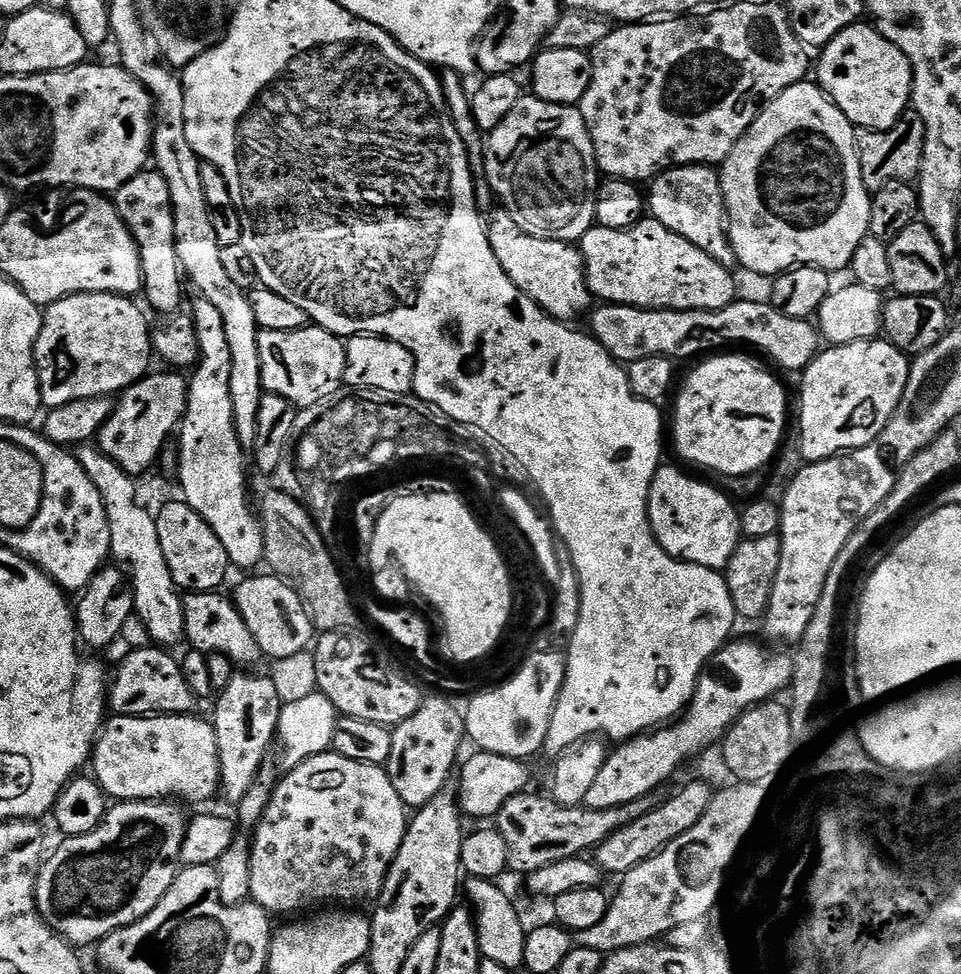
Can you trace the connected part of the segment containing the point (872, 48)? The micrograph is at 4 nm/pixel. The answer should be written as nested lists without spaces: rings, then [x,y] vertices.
[[[871,23],[851,24],[839,32],[819,56],[820,65],[814,68],[815,79],[857,129],[890,130],[900,115],[909,111],[912,64],[906,54],[877,32]]]

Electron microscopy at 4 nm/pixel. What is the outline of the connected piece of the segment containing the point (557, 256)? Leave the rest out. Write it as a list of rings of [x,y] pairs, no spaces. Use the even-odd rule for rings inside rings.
[[[496,210],[487,221],[488,241],[494,250],[494,258],[506,270],[510,282],[518,286],[538,305],[543,312],[556,320],[576,322],[580,315],[593,307],[594,297],[588,288],[588,277],[584,274],[584,257],[579,247],[567,240],[547,240],[523,232],[510,213]]]

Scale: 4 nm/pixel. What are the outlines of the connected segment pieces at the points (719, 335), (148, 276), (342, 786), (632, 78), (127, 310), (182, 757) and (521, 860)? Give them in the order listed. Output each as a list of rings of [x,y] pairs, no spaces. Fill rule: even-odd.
[[[737,298],[730,306],[722,310],[674,310],[673,308],[635,308],[629,304],[601,303],[593,307],[591,335],[595,336],[598,343],[617,360],[617,362],[631,362],[638,358],[650,358],[651,356],[696,356],[708,348],[708,340],[745,340],[756,348],[761,348],[768,356],[773,356],[778,363],[790,371],[799,373],[815,360],[822,348],[822,337],[817,325],[811,319],[790,318],[772,307],[771,303],[759,304],[756,300],[743,300]]]
[[[145,170],[139,172],[130,182],[126,182],[114,194],[114,203],[118,214],[122,218],[124,225],[130,230],[134,242],[140,251],[140,261],[144,271],[144,287],[142,296],[148,299],[147,307],[153,308],[156,312],[163,314],[176,314],[181,311],[180,303],[184,300],[184,284],[186,286],[186,277],[180,267],[178,258],[178,246],[174,238],[174,210],[170,202],[170,186],[166,186],[166,178],[155,170]]]
[[[331,750],[318,754],[306,762],[299,764],[297,768],[289,768],[279,777],[277,786],[272,792],[270,806],[266,806],[266,814],[262,814],[260,823],[254,829],[254,835],[250,840],[250,890],[251,899],[259,904],[265,912],[300,912],[303,908],[312,908],[315,904],[322,906],[356,906],[359,900],[371,901],[380,895],[384,879],[390,868],[390,862],[394,860],[394,854],[398,854],[398,846],[402,846],[402,838],[408,832],[410,819],[409,809],[404,807],[402,798],[398,798],[398,790],[394,790],[394,782],[390,782],[387,767],[379,764],[367,764],[366,762],[354,762],[354,758],[342,758],[342,754]]]
[[[783,3],[780,4],[732,4],[729,8],[720,8],[717,12],[712,12],[709,16],[696,16],[700,14],[692,14],[687,18],[656,18],[651,22],[628,22],[623,26],[613,27],[612,33],[606,38],[602,38],[602,42],[598,42],[598,46],[593,48],[590,55],[592,57],[592,77],[590,78],[590,86],[586,90],[586,94],[581,98],[578,105],[582,118],[586,122],[586,130],[590,134],[592,139],[592,145],[594,146],[594,154],[596,155],[596,166],[597,169],[605,177],[615,178],[617,180],[631,180],[633,182],[648,182],[653,179],[657,174],[664,171],[666,168],[673,167],[677,164],[707,164],[709,166],[720,166],[723,165],[724,160],[730,154],[730,150],[734,150],[736,143],[742,138],[742,134],[747,128],[756,120],[756,114],[758,109],[765,102],[772,99],[773,96],[778,95],[778,93],[783,92],[784,89],[790,87],[791,84],[801,83],[805,79],[804,76],[809,75],[810,64],[808,68],[808,56],[809,53],[806,51],[806,46],[802,43],[799,38],[794,34],[794,30],[790,26],[788,21],[788,9]]]
[[[79,292],[77,296],[67,296],[43,309],[42,330],[36,339],[36,373],[40,379],[41,401],[48,408],[78,402],[78,398],[112,398],[149,375],[148,363],[154,360],[152,332],[144,317],[145,309],[140,309],[136,302],[115,292]]]
[[[196,714],[113,715],[105,719],[90,761],[91,775],[103,788],[105,797],[116,802],[179,798],[204,804],[212,795],[217,795],[220,792],[218,742],[211,723],[198,717]]]
[[[525,790],[510,797],[494,817],[494,826],[499,830],[508,847],[508,868],[527,874],[558,860],[578,856],[595,849],[597,843],[610,832],[617,832],[630,819],[627,807],[594,810],[579,804],[566,806],[553,800],[551,795],[535,796]]]

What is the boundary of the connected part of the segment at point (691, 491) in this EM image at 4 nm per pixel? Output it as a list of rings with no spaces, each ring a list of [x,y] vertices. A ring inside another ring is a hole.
[[[662,466],[652,479],[648,495],[648,521],[656,542],[677,560],[717,570],[727,569],[742,539],[738,508],[719,487],[711,488],[676,468]]]

